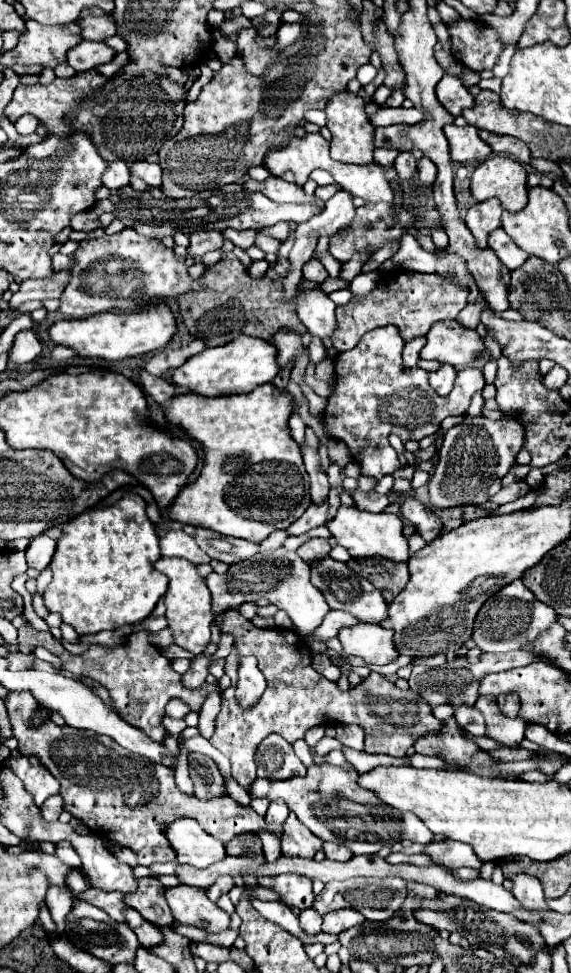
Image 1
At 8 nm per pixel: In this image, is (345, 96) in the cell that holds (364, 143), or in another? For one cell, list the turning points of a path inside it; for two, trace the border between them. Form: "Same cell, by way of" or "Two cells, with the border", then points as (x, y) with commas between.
Same cell, by way of (356, 120)

